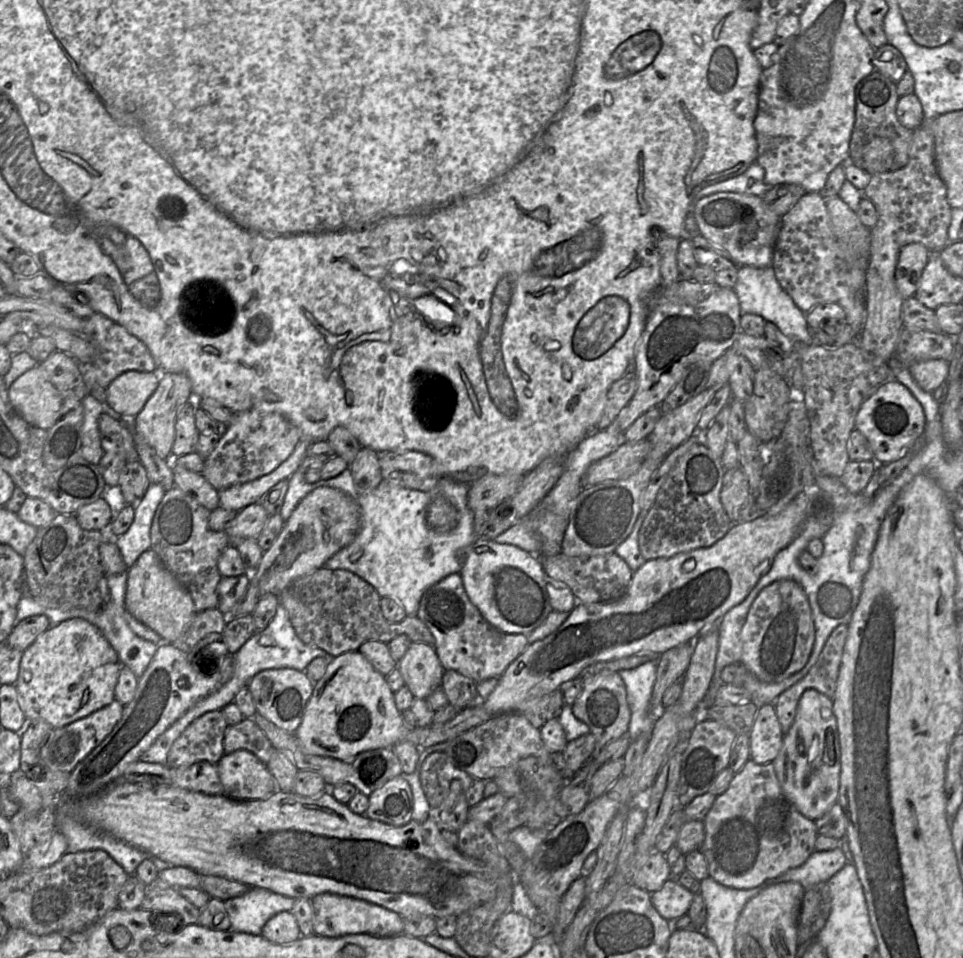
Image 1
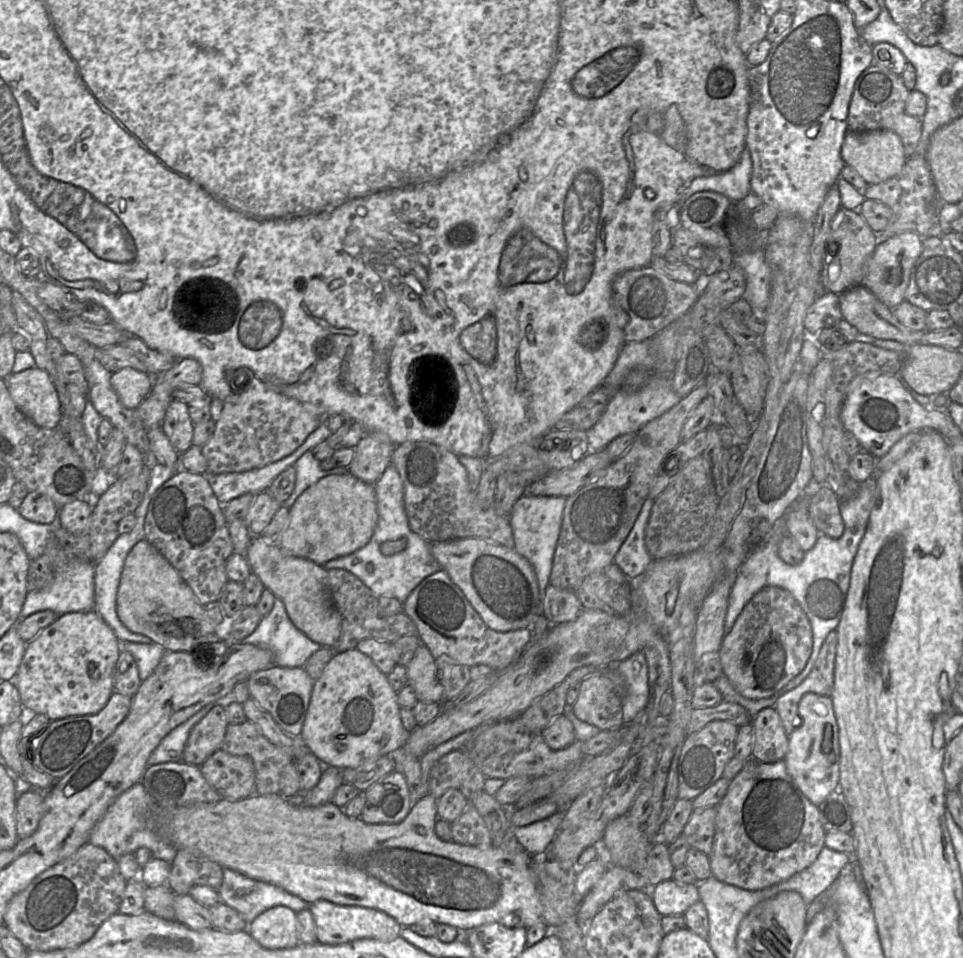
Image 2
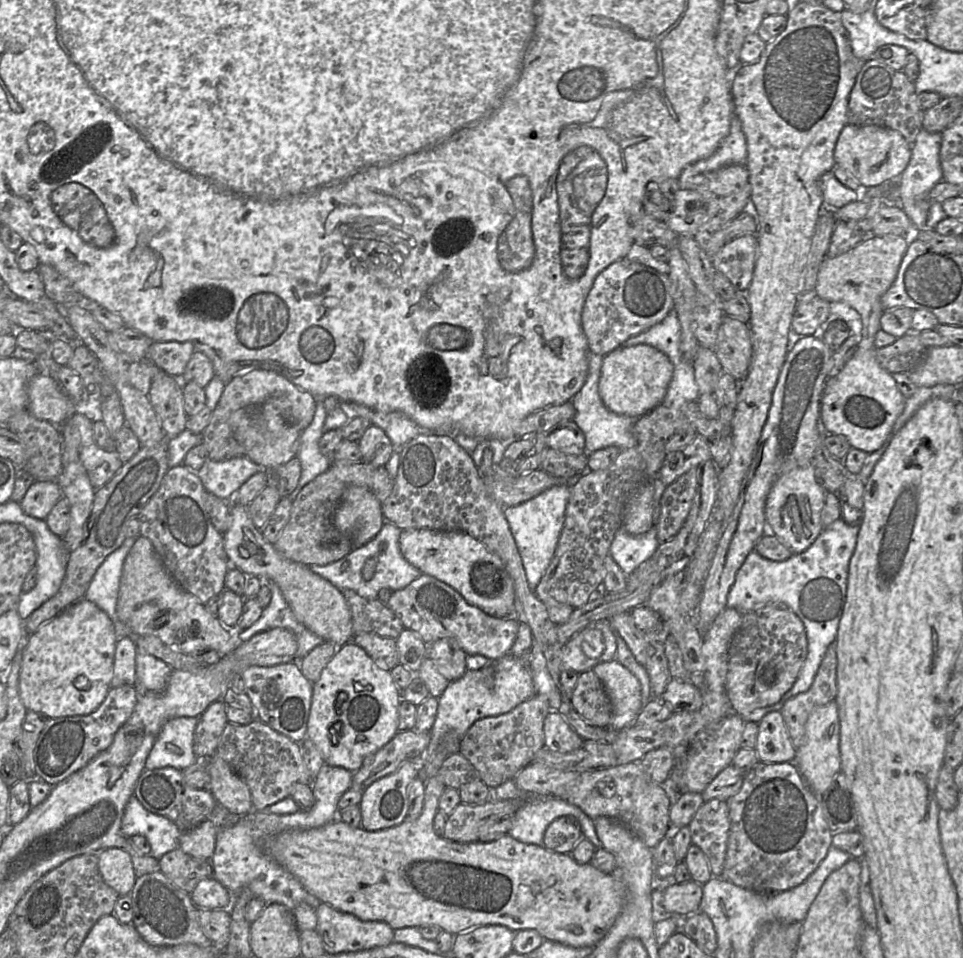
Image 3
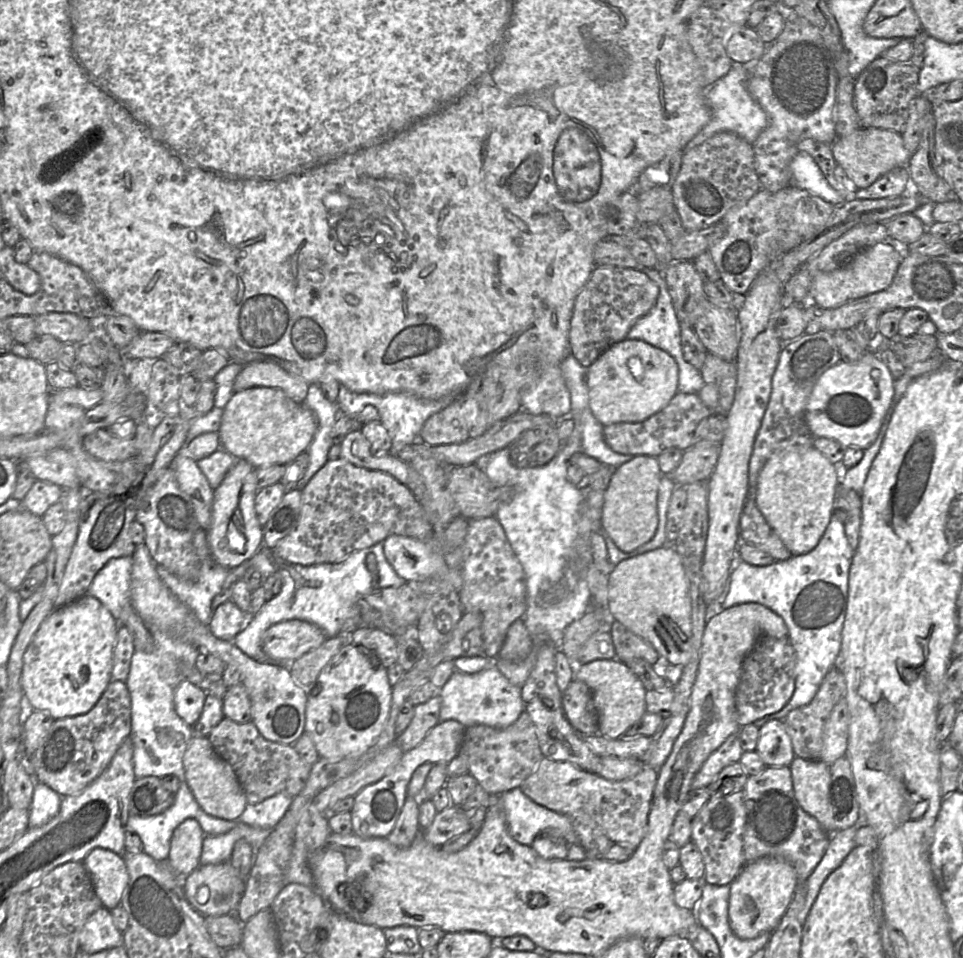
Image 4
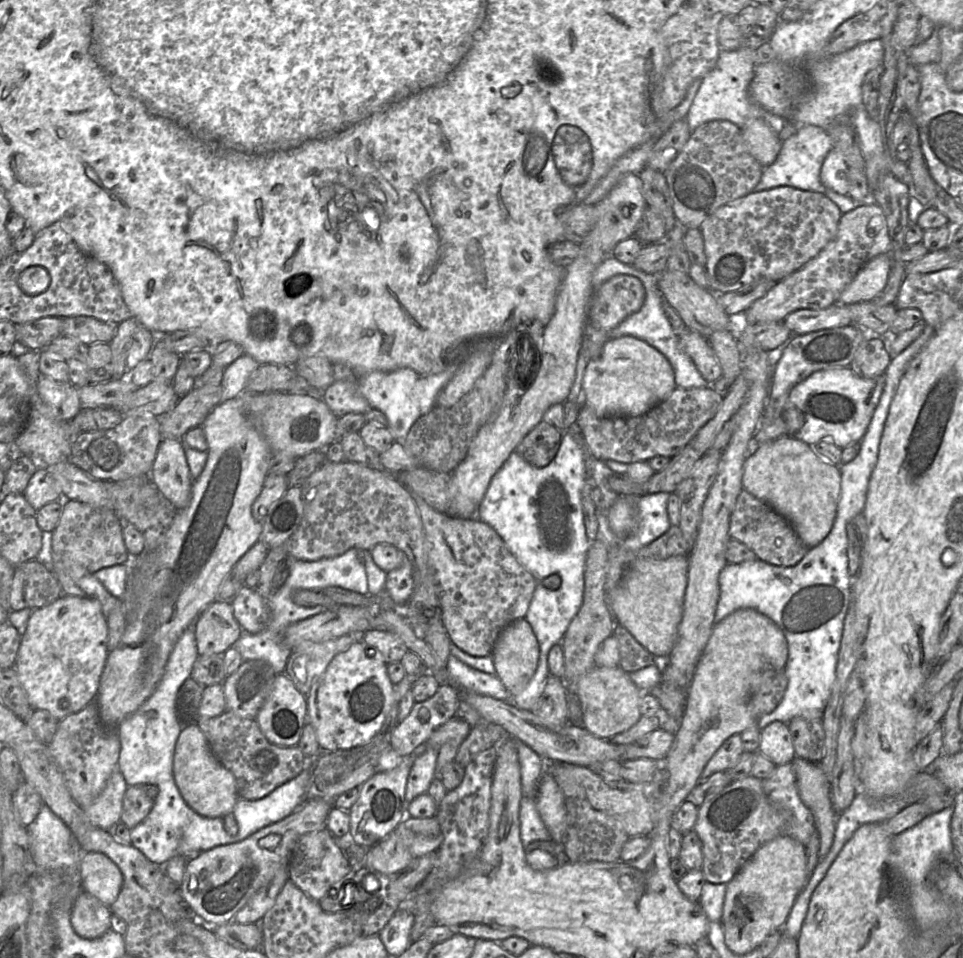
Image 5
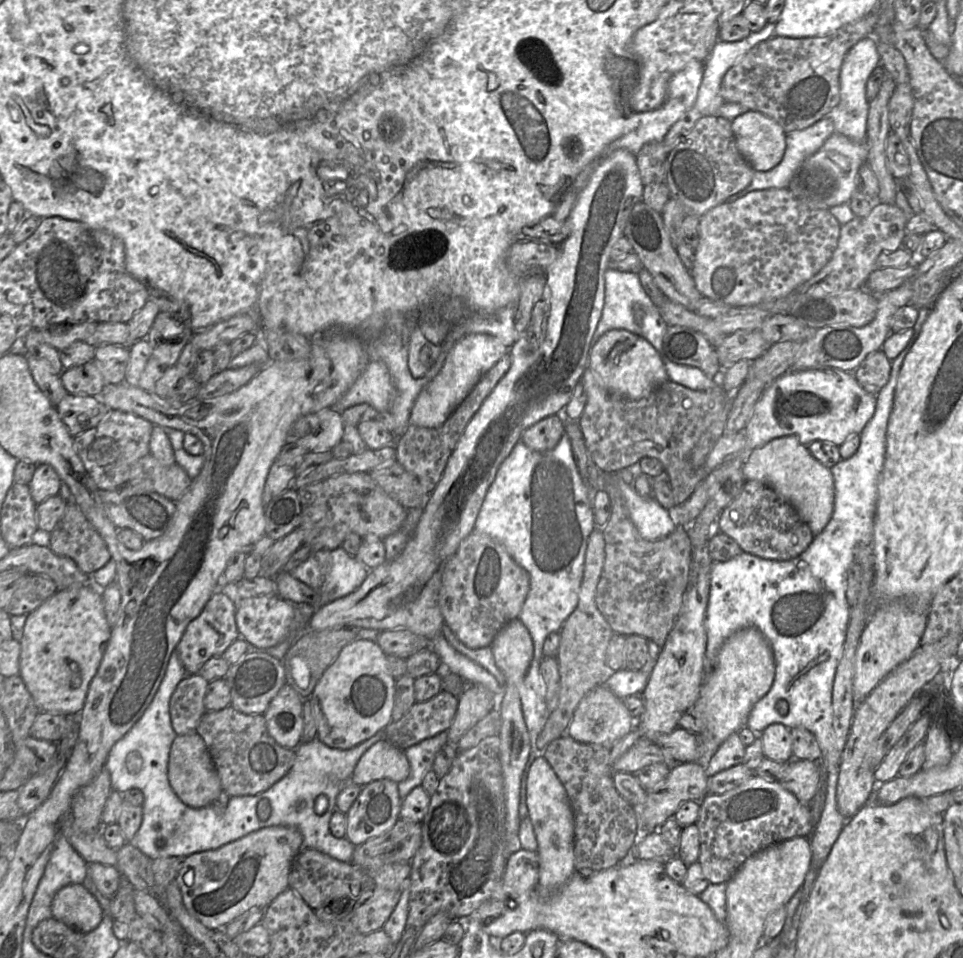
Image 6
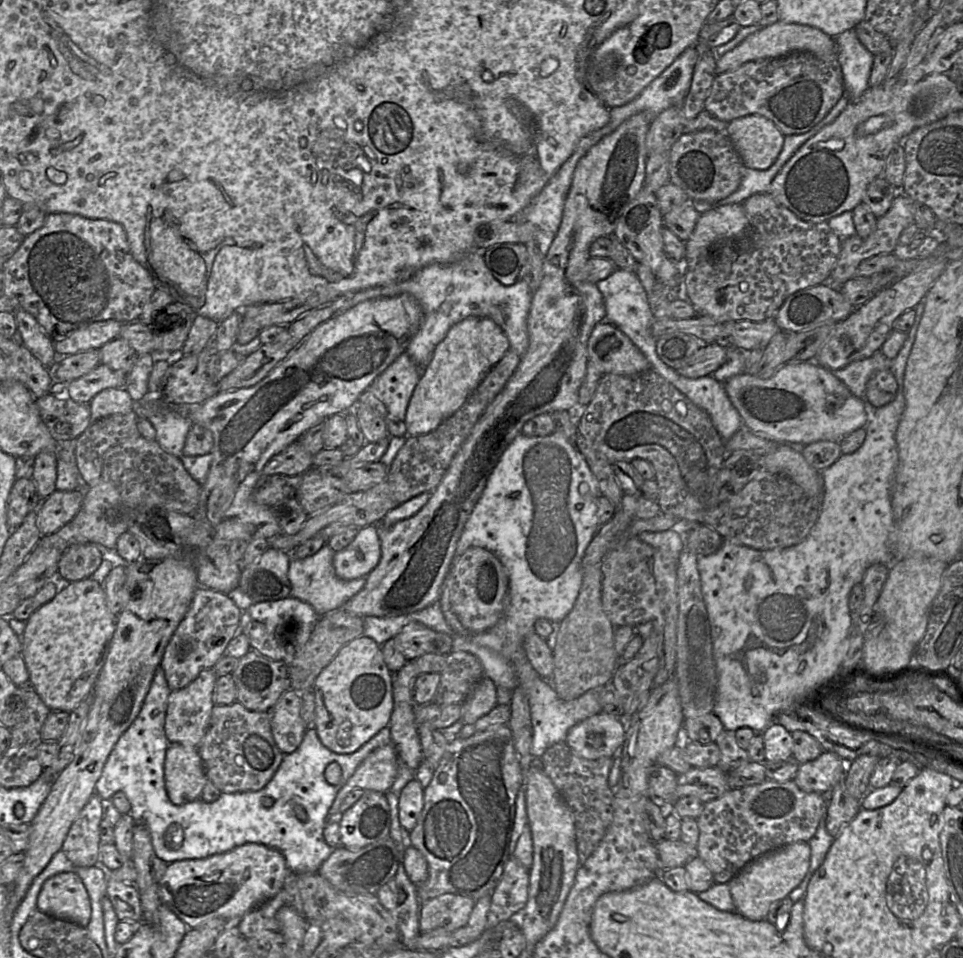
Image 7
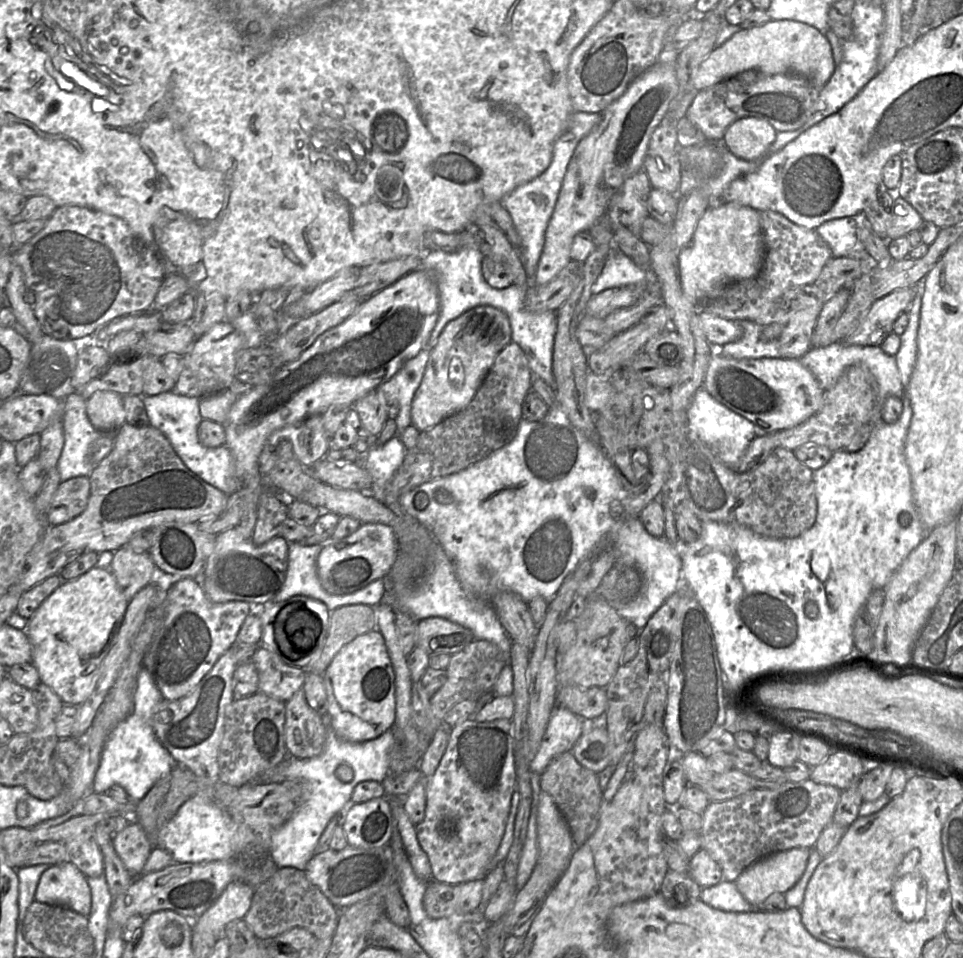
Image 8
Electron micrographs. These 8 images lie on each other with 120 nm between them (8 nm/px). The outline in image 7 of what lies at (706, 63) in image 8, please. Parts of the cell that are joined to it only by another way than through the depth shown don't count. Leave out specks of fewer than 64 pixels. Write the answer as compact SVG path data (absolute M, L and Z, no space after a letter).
M777 21L750 34L735 48L718 57L715 68L716 75L733 71L749 61L782 57L793 52L809 52L822 60L833 60L834 56L837 57L837 45L833 37L818 28Z

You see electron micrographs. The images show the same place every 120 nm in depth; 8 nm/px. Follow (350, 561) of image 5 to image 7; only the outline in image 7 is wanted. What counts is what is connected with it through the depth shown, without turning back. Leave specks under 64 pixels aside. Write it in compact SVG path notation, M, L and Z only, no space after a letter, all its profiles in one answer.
M326 543L311 556L302 559L292 557L290 560L288 576L291 584L291 596L310 604L320 616L341 608L366 583L366 577L353 580L337 577L333 567L334 555L335 551Z

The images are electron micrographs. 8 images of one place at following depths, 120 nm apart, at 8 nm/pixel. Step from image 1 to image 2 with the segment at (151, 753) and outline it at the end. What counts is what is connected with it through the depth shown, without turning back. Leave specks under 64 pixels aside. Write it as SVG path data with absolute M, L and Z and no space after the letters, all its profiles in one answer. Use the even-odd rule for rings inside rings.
M278 598L269 614L262 617L257 628L240 643L270 650L273 665L281 667L303 667L310 656L322 648L296 628ZM208 704L204 706L185 722L168 733L150 755L147 767L167 762L182 761L183 750L191 729L208 713L208 711L214 705L215 704Z

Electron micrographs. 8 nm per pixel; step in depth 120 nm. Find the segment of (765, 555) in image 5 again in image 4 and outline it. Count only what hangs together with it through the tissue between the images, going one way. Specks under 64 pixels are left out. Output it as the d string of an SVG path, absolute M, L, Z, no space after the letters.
M753 498L747 499L739 522L740 543L751 544L767 552L775 561L792 557L775 531L759 511Z

